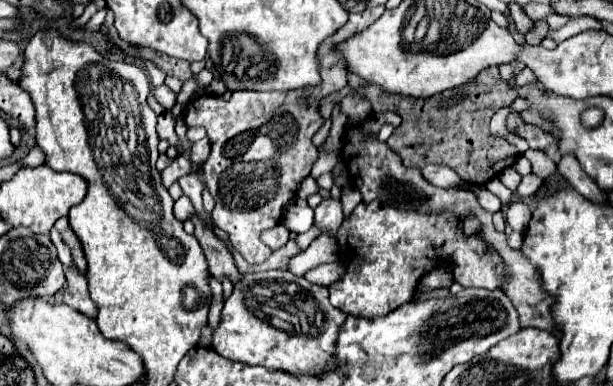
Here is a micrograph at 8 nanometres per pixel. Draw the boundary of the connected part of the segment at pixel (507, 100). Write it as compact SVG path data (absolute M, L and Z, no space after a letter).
M496 66L482 70L474 80L458 88L430 98L388 94L378 86L366 88L366 96L370 98L374 112L394 110L402 116L402 124L394 130L388 144L390 150L400 154L406 166L424 168L426 164L448 164L468 184L482 186L488 180L500 176L520 156L518 148L514 148L506 138L494 138L490 134L490 118L494 112L498 108L510 106L518 98L516 88L508 80L500 78Z

